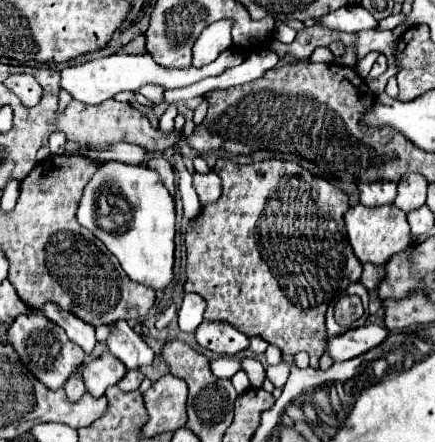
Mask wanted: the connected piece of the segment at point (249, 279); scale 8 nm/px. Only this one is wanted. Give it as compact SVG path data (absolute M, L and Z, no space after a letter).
M227 158L217 160L215 168L217 176L223 180L223 194L215 204L205 206L205 212L201 216L201 222L197 228L189 226L185 232L185 244L187 244L187 282L185 282L185 292L197 292L207 300L207 310L205 310L205 320L223 320L233 324L239 332L247 336L261 336L269 344L281 348L285 356L295 356L297 352L305 350L311 356L311 366L317 368L317 362L321 354L325 352L325 310L333 298L339 296L351 282L357 282L361 276L361 262L357 262L357 256L353 254L347 234L345 234L345 220L343 214L349 210L349 196L343 190L337 190L333 184L327 180L313 176L311 172L297 172L297 166L285 160L261 160L253 162L247 166L237 166Z

